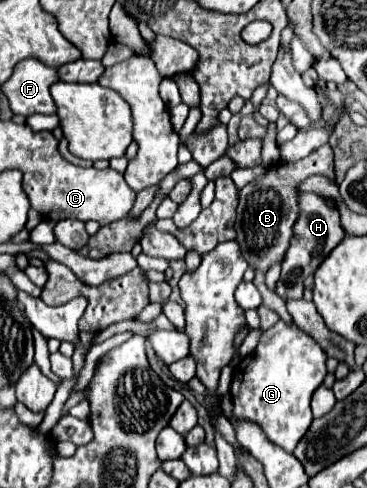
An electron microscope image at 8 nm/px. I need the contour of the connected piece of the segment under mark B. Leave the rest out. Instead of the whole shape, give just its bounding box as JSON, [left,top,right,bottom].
[236,145,334,271]

